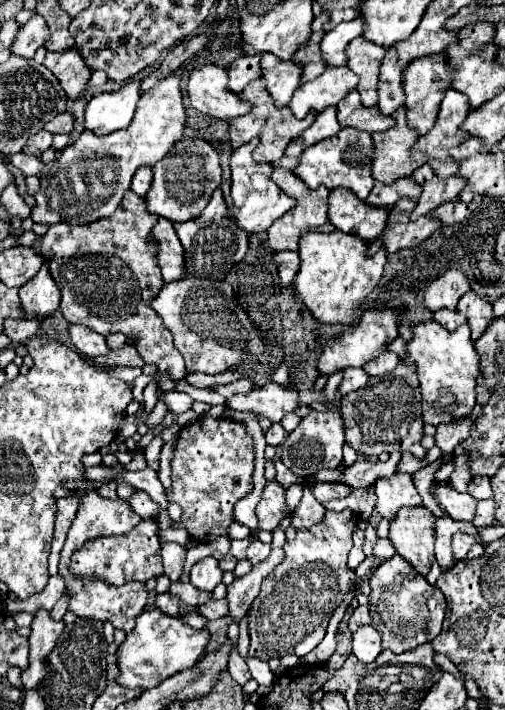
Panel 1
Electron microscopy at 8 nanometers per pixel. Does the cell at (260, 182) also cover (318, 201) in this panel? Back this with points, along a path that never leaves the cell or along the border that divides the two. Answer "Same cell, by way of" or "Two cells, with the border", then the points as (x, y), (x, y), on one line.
Two cells, with the border (267, 232), (284, 213), (293, 209), (293, 206), (296, 204), (296, 200), (293, 197), (283, 194), (283, 191), (272, 181), (271, 174), (274, 168)

